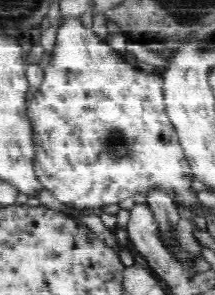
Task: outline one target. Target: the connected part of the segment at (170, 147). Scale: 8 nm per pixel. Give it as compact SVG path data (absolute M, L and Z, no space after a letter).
M67 17L57 27L55 48L44 61L43 80L38 91L30 95L26 108L37 141L35 171L41 183L59 202L83 210L118 204L133 194L149 194L155 188L191 206L197 200L191 190L193 175L166 113L162 75L131 68L131 64L111 50L92 29L86 28L80 19Z

